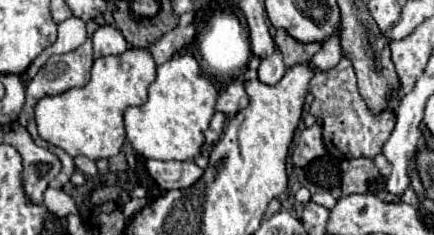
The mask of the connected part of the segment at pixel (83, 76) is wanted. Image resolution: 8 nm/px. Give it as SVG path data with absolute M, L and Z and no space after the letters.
M88 20L88 22L86 22L86 28L88 28L88 38L86 38L86 42L84 42L82 46L78 46L76 50L72 50L72 52L68 52L68 54L50 56L48 62L44 64L44 70L40 68L38 74L36 74L36 76L30 80L30 84L26 86L26 106L24 106L22 114L18 116L18 122L20 122L24 128L28 128L28 132L32 134L32 138L34 138L36 144L46 146L46 142L38 136L36 122L34 122L34 106L36 106L36 102L38 102L40 98L48 96L48 94L62 94L62 92L66 92L66 90L70 90L70 88L80 88L80 86L84 86L84 84L88 82L88 78L90 78L90 68L92 68L92 62L94 62L94 58L92 58L92 34L94 34L94 30L98 28L98 24L96 24L94 20Z

